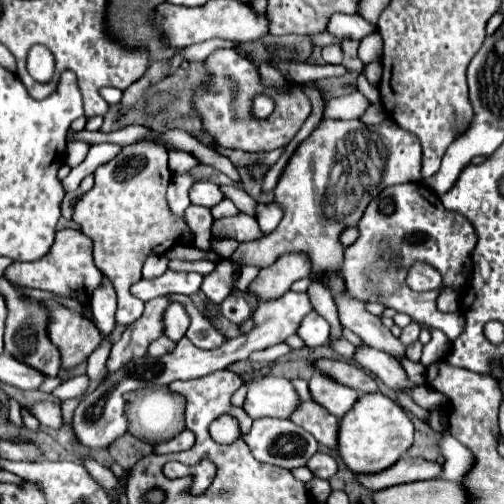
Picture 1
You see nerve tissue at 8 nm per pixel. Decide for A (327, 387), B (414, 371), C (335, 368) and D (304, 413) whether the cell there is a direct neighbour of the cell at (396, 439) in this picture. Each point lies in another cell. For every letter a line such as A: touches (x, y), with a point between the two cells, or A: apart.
A: touches (353, 406)
B: apart
C: touches (369, 393)
D: touches (337, 435)

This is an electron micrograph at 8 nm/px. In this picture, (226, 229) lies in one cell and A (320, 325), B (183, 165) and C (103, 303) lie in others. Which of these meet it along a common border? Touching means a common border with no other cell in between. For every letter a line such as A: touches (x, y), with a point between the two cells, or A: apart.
A: apart
B: apart
C: apart

